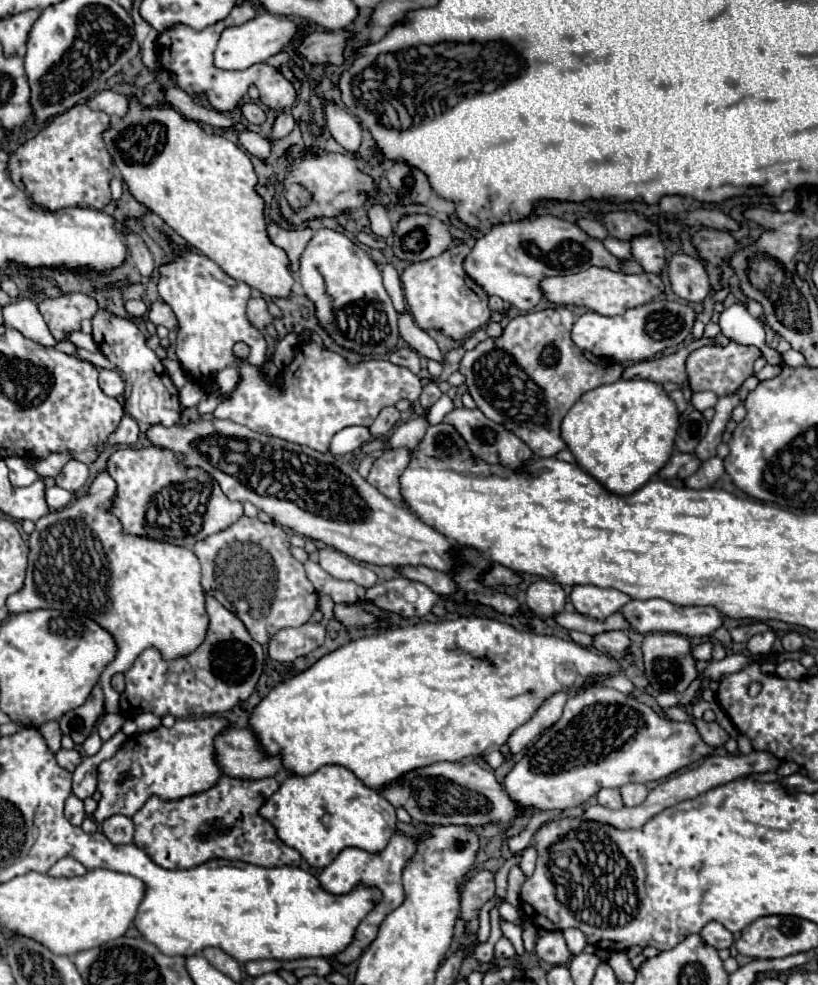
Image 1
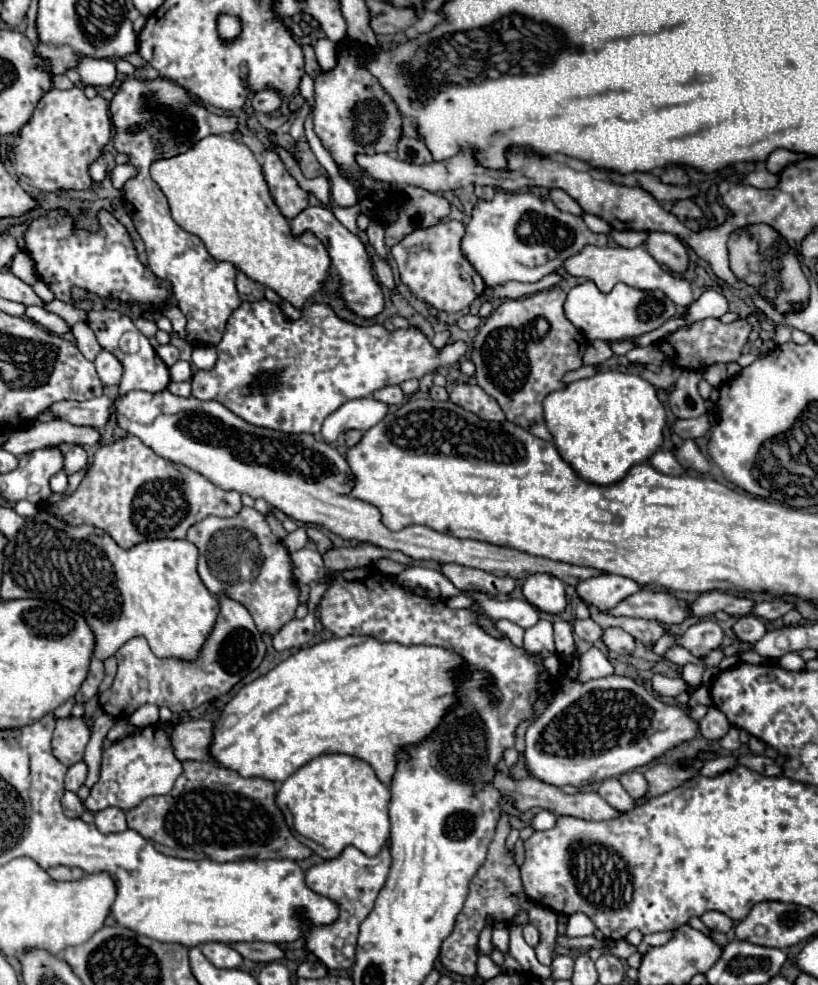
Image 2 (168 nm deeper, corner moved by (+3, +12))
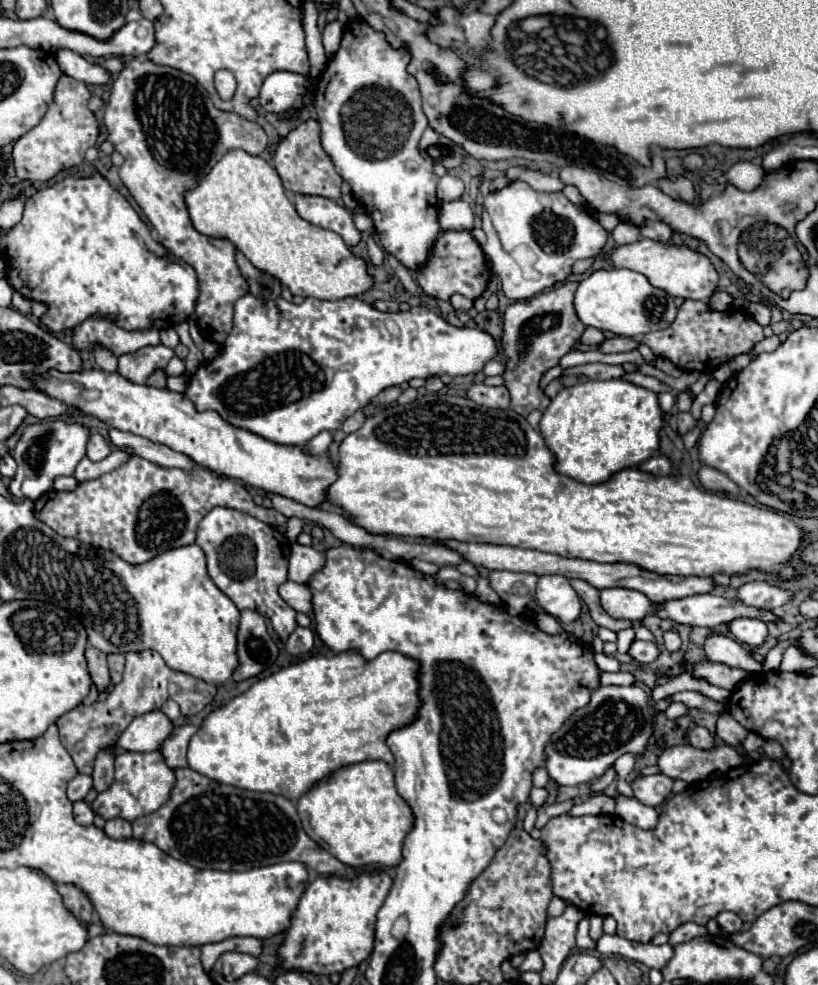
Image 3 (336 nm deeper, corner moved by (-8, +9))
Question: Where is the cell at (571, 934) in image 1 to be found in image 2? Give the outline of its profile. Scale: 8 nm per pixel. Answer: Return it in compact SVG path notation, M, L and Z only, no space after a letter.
M576 912L576 914L568 916L568 930L566 930L568 936L590 936L590 934L594 934L594 930L596 928L586 914Z

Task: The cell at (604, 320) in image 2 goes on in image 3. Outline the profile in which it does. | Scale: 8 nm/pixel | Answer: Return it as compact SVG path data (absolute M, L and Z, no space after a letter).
M597 269L583 279L575 291L575 311L583 325L609 331L623 337L639 337L649 331L665 329L677 315L677 305L671 295L653 289L645 275L631 269Z

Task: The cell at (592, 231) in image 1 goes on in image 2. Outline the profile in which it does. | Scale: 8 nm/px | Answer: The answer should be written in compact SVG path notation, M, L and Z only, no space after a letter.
M550 190L550 198L552 202L562 210L562 212L568 212L568 214L574 214L574 216L582 216L584 210L580 208L580 204L576 200L572 200L566 192L562 190Z

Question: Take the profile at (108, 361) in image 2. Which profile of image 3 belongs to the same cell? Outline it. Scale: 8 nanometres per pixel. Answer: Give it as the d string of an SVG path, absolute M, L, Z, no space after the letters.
M165 345L143 347L141 351L121 355L117 371L133 383L145 383L151 373L155 373L157 369L165 369L174 355L174 350Z

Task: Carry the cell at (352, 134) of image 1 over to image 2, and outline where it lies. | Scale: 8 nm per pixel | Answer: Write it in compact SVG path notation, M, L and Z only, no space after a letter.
M322 38L316 42L314 50L316 50L316 58L318 58L322 72L334 70L334 66L336 66L336 44L328 38Z

